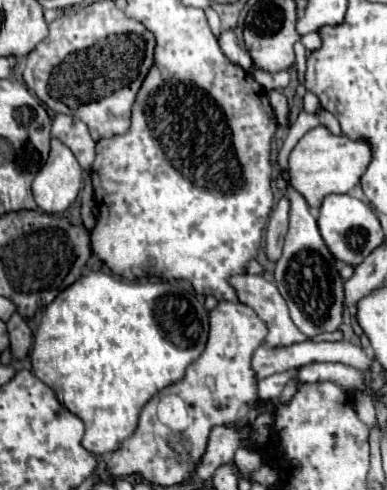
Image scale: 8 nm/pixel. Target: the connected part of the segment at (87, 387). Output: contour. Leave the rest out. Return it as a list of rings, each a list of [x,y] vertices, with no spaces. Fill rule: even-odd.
[[[90,271],[88,275],[82,275],[78,281],[74,281],[70,287],[66,287],[62,293],[58,293],[58,297],[46,307],[46,311],[42,313],[42,323],[36,329],[34,335],[34,349],[32,349],[32,369],[34,375],[46,383],[48,387],[52,387],[52,391],[56,393],[58,401],[74,415],[78,415],[84,425],[86,425],[86,433],[82,437],[82,445],[94,453],[94,455],[106,455],[112,453],[120,447],[120,443],[124,439],[128,439],[134,431],[136,431],[136,423],[138,423],[138,415],[140,409],[150,401],[150,397],[154,397],[154,393],[162,391],[164,387],[172,385],[174,381],[180,381],[186,373],[186,367],[196,361],[202,353],[202,349],[206,347],[206,337],[208,337],[208,311],[204,309],[204,305],[196,299],[194,291],[190,285],[168,285],[158,279],[136,279],[134,281],[127,281],[120,277],[112,277],[108,273],[102,271]]]

